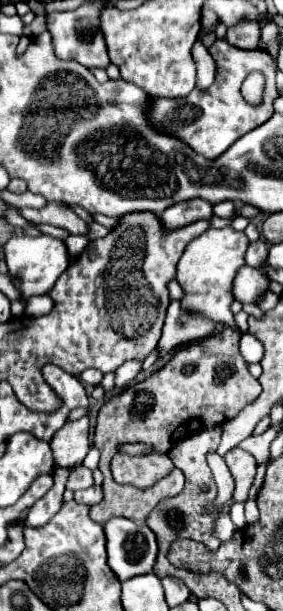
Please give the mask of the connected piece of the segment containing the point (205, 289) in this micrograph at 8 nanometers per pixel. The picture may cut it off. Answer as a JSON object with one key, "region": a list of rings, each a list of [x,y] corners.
{"region":[[[224,227],[224,229],[204,231],[186,247],[176,267],[176,281],[184,289],[184,297],[180,299],[184,311],[202,315],[218,325],[230,325],[234,321],[234,315],[230,311],[230,305],[234,301],[232,279],[238,267],[244,265],[244,253],[248,243],[250,241],[242,231]]]}

